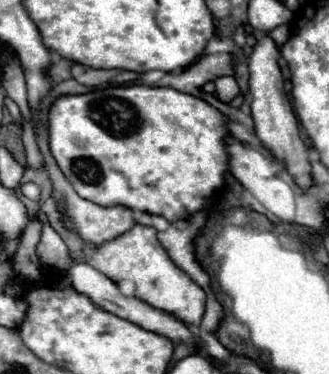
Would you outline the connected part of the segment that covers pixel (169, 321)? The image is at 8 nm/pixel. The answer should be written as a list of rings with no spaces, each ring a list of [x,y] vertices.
[[[80,262],[80,264],[72,264],[72,266],[70,266],[70,282],[72,282],[72,288],[74,288],[76,292],[88,296],[98,308],[102,308],[102,310],[106,310],[106,312],[110,312],[110,314],[116,314],[118,318],[130,320],[130,322],[138,324],[140,328],[150,330],[150,332],[156,332],[156,334],[162,334],[162,336],[166,336],[166,338],[170,338],[170,340],[180,338],[180,340],[184,340],[186,344],[192,344],[192,342],[194,342],[194,334],[192,334],[192,330],[186,328],[186,324],[182,324],[180,320],[176,320],[174,316],[170,316],[170,314],[166,314],[166,312],[162,312],[162,310],[156,310],[156,308],[148,306],[146,302],[142,302],[142,300],[138,300],[138,298],[128,298],[128,296],[124,296],[124,294],[118,290],[118,286],[116,286],[110,278],[106,278],[104,274],[100,274],[96,268],[92,268],[92,266],[88,266],[88,264],[82,264],[82,262]]]

